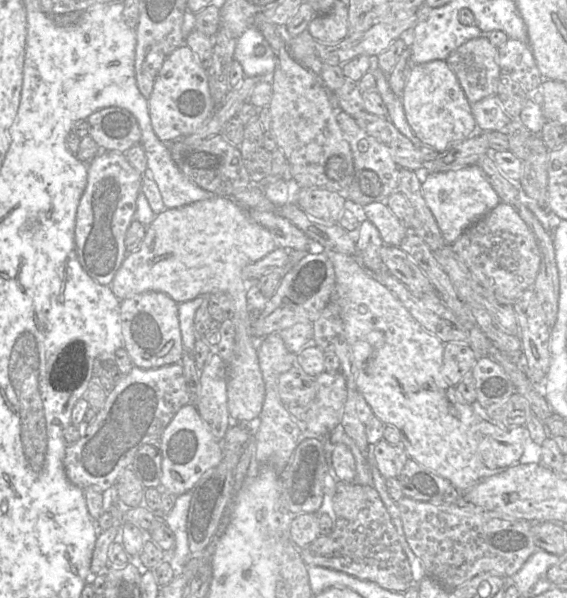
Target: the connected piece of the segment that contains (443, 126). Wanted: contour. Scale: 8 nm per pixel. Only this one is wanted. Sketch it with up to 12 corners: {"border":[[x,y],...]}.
{"border":[[445,60],[412,66],[401,99],[439,153],[477,131]]}

